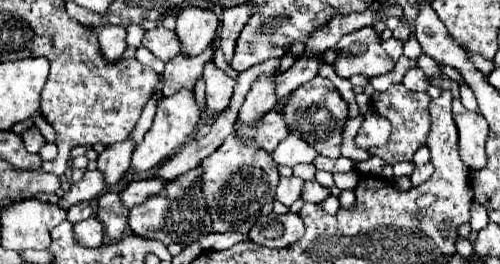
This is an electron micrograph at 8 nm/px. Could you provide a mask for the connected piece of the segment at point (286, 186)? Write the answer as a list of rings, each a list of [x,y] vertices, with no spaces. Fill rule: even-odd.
[[[280,177],[280,183],[276,187],[276,201],[290,207],[296,199],[300,199],[302,183],[304,181],[298,179],[298,177]]]

